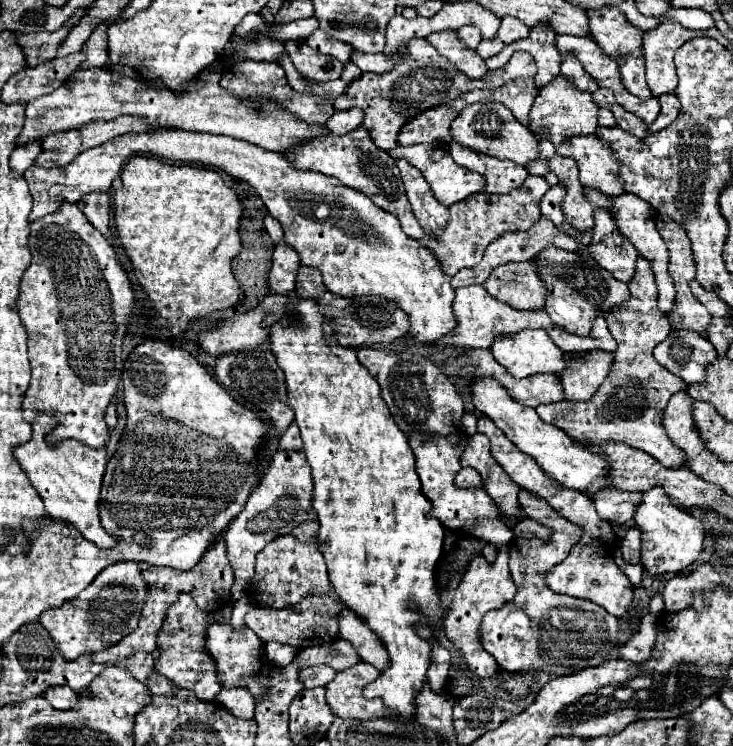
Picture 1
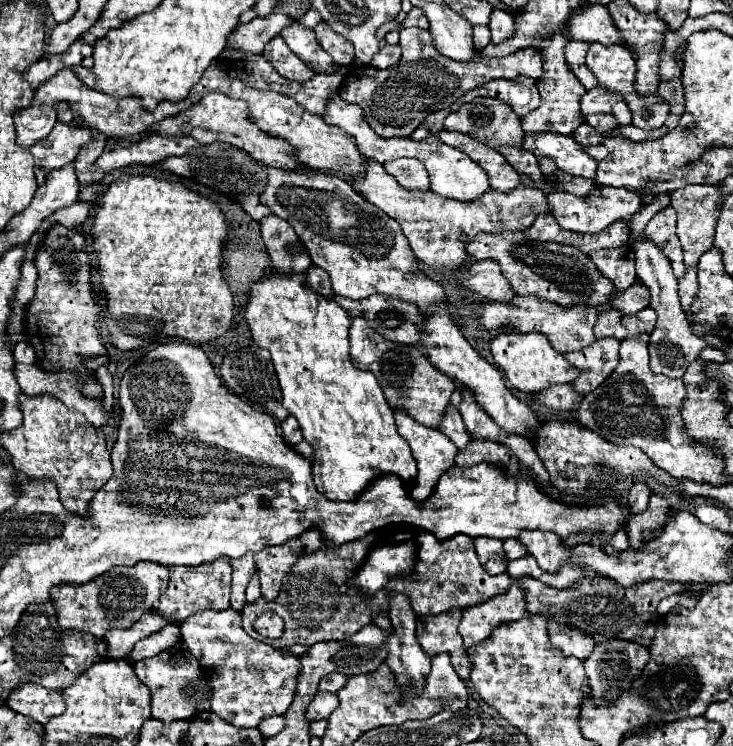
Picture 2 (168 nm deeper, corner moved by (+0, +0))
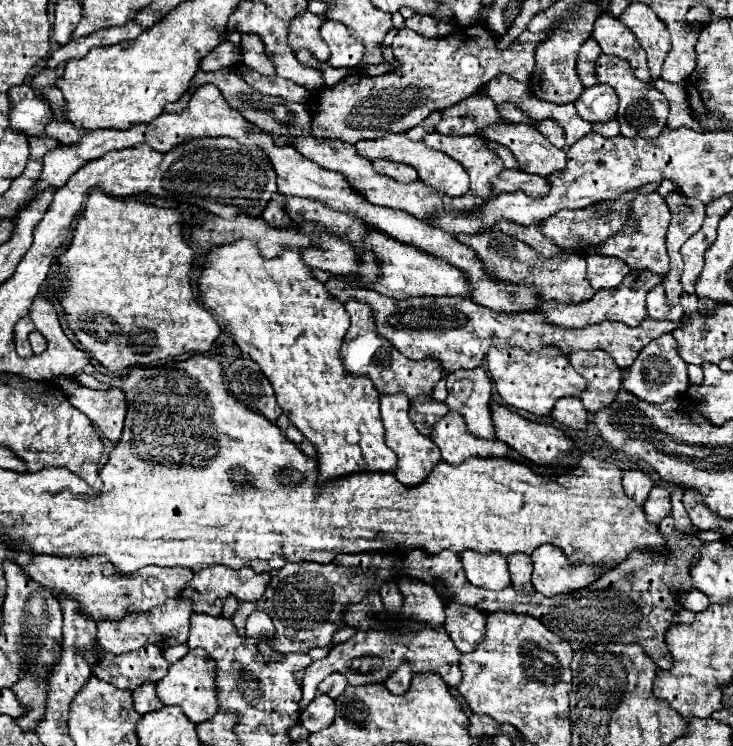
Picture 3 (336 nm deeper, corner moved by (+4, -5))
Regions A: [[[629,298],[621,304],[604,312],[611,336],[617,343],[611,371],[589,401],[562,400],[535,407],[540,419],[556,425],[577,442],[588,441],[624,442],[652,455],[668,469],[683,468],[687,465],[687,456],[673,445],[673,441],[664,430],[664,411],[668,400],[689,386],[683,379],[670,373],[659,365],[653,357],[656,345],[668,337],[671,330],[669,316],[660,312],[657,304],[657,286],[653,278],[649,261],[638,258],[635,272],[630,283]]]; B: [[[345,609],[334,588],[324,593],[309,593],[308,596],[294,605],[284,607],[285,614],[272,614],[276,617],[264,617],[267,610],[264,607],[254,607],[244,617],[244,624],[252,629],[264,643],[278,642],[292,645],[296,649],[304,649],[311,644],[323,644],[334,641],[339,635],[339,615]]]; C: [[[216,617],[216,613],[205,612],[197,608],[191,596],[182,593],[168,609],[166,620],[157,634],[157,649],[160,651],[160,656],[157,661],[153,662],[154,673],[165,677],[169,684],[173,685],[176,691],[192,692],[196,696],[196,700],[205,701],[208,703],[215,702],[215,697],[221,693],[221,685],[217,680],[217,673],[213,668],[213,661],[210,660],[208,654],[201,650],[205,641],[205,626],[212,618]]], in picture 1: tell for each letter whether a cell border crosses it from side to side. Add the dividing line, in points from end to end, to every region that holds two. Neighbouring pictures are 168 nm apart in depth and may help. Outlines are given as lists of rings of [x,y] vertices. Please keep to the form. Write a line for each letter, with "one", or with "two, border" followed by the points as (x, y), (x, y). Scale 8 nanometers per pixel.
A: one
B: one
C: one

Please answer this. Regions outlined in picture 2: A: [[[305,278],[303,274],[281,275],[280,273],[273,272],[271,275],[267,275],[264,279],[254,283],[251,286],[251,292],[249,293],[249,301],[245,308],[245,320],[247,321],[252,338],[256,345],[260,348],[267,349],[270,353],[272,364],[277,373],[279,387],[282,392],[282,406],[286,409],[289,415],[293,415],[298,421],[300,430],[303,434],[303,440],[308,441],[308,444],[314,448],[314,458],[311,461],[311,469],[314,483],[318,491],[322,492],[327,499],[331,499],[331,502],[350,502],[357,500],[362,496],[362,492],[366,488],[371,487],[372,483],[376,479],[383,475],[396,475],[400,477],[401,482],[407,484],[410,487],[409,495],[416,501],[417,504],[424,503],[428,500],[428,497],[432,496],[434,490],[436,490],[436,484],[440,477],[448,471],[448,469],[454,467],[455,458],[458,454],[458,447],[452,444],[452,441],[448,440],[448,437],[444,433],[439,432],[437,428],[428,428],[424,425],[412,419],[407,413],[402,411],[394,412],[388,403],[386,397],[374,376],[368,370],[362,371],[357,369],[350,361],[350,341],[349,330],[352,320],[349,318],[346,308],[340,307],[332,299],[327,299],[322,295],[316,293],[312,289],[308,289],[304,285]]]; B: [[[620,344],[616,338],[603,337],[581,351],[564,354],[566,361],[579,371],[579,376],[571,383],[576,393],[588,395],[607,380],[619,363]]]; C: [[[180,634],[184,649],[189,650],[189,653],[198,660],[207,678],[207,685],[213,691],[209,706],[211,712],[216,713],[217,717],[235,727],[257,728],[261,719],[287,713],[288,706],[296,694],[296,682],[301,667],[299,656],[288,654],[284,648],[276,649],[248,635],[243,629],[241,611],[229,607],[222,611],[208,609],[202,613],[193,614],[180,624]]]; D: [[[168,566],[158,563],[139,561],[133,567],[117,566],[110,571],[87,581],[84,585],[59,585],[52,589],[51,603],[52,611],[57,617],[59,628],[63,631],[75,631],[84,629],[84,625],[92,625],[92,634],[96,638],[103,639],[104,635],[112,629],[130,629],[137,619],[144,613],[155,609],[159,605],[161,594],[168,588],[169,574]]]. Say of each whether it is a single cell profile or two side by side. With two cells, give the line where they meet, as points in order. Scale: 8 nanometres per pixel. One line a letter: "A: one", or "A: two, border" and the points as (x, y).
A: two, border (394, 412), (393, 416), (397, 432), (407, 443), (417, 465), (417, 473), (412, 487)
B: one
C: one
D: one

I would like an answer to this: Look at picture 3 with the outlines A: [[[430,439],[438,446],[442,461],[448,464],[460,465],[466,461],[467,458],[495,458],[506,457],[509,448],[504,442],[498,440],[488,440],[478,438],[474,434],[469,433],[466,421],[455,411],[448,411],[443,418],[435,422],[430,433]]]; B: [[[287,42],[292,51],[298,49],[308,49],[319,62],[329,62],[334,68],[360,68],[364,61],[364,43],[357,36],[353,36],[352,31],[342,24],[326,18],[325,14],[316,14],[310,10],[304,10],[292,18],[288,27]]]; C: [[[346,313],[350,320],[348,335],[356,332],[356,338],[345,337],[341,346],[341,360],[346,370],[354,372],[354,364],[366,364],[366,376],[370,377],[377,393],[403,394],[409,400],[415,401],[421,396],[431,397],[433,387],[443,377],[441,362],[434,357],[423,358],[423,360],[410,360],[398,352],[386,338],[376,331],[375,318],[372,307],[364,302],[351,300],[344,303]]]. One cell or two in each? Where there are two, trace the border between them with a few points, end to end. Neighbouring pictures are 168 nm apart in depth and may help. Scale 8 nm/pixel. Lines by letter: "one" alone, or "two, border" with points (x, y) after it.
A: one
B: two, border (328, 18), (319, 30), (330, 53), (328, 60)
C: one

